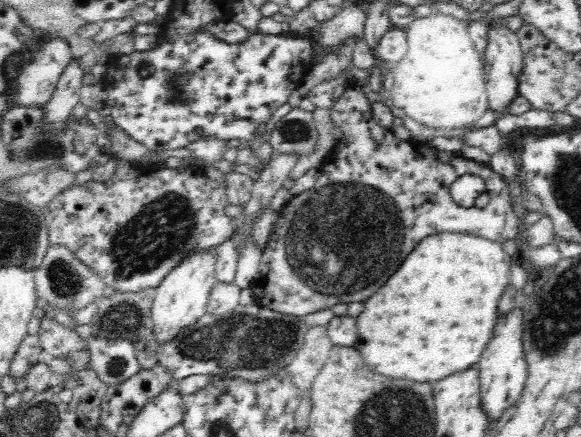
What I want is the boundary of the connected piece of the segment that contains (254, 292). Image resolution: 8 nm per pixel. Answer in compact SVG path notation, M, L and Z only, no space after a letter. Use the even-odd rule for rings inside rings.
M362 80L353 88L345 89L345 92L342 92L342 97L330 108L330 117L334 123L335 137L325 144L323 151L310 166L311 173L307 180L293 186L278 202L277 220L269 242L262 252L259 272L252 280L251 286L248 289L248 300L257 302L259 305L273 309L278 313L294 315L300 319L313 318L321 314L333 313L337 310L354 310L359 307L361 302L375 294L375 290L379 290L393 272L397 272L397 268L401 266L401 260L405 260L405 257L416 247L416 244L419 244L426 236L439 232L458 232L482 236L495 242L499 241L510 248L518 249L533 233L536 225L534 217L531 217L519 208L516 194L508 187L508 182L501 175L490 169L487 164L467 159L454 151L450 146L436 141L434 137L422 137L417 134L401 136L381 126L374 120L373 112L375 109L373 105L369 105L371 103L369 97L364 91L361 91L364 85L365 81ZM464 174L480 176L486 185L486 193L483 200L476 205L469 206L469 208L457 204L450 194L450 186Z

